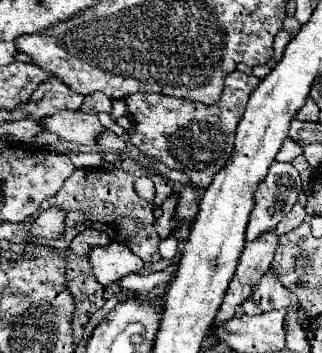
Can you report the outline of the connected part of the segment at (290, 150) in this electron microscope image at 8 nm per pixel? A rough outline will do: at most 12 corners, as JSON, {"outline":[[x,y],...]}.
{"outline":[[287,137],[275,161],[291,163],[301,147]]}

